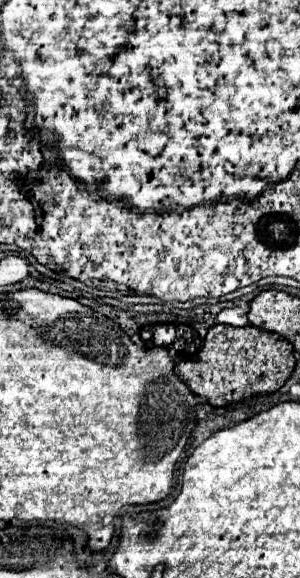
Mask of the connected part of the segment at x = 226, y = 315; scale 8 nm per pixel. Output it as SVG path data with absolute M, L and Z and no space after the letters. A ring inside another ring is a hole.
M235 306L235 308L225 308L217 314L217 322L219 324L231 324L231 326L247 326L249 320L247 320L247 312L249 312L249 306L247 310Z

